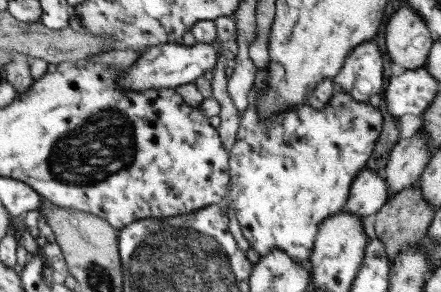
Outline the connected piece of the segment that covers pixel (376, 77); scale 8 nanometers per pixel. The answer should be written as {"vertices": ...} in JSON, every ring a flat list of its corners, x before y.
{"vertices":[[373,39,357,45,342,61,333,84,355,101,367,101,383,85,383,53]]}

